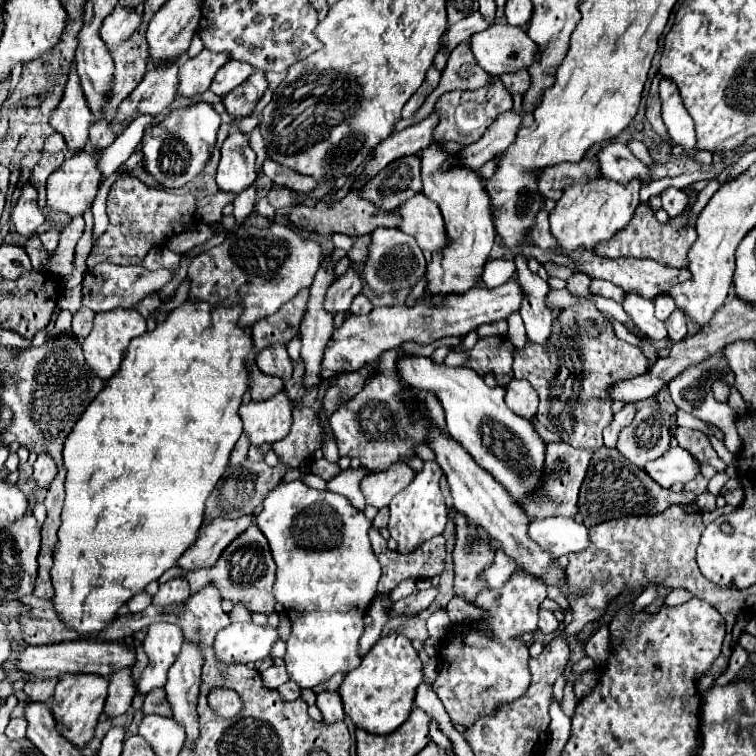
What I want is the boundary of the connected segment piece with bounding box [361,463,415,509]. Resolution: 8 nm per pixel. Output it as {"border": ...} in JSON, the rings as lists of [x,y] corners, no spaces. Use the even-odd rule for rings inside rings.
{"border":[[[405,463],[391,465],[387,471],[367,475],[361,481],[361,493],[365,495],[367,505],[373,505],[377,509],[387,507],[393,495],[403,491],[403,487],[407,487],[413,481],[413,475],[415,471]]]}

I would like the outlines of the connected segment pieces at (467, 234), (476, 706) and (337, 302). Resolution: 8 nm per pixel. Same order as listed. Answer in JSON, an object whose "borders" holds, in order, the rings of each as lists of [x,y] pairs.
{"borders":[[[[431,143],[421,155],[423,193],[439,205],[447,233],[447,245],[433,251],[431,261],[427,263],[427,287],[423,295],[423,303],[427,307],[439,307],[431,301],[431,297],[463,295],[465,291],[473,289],[483,275],[483,267],[495,241],[493,219],[489,215],[489,195],[485,195],[483,179],[473,171],[461,171],[461,167],[457,167],[457,171],[441,171],[441,163],[449,155],[451,153],[445,153],[437,143]]],[[[513,571],[509,581],[497,591],[483,591],[477,597],[477,607],[485,609],[491,615],[491,627],[495,637],[487,639],[479,633],[467,631],[463,625],[453,627],[449,635],[449,643],[441,645],[441,671],[433,685],[433,691],[445,705],[453,724],[470,727],[479,717],[481,711],[489,711],[495,715],[501,705],[513,703],[521,695],[525,695],[531,673],[529,673],[529,649],[517,639],[519,633],[531,633],[537,629],[537,611],[541,601],[547,597],[547,587],[537,583],[529,573]]],[[[351,263],[347,273],[327,289],[323,309],[333,317],[345,313],[357,293],[361,293],[361,279],[357,279],[357,265]]]]}

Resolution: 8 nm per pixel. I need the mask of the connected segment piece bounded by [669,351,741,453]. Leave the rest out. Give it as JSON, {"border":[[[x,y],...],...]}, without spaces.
{"border":[[[717,351],[715,355],[703,359],[701,363],[693,365],[693,367],[687,367],[681,375],[677,375],[677,379],[673,379],[673,381],[669,383],[669,391],[671,391],[671,397],[673,397],[673,401],[675,401],[675,405],[677,405],[679,409],[683,409],[683,411],[687,411],[687,413],[699,417],[701,421],[705,421],[705,423],[717,427],[719,431],[723,431],[723,435],[725,435],[725,439],[723,439],[725,447],[727,447],[731,453],[737,453],[737,451],[741,449],[741,435],[737,433],[737,427],[735,427],[735,423],[737,423],[737,413],[735,413],[729,405],[723,405],[723,403],[715,401],[713,391],[711,391],[711,383],[725,379],[729,373],[733,373],[733,371],[731,371],[729,363],[727,363],[727,359],[723,357],[723,351]]]}

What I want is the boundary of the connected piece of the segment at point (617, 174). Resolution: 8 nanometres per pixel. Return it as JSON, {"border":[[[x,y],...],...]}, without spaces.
{"border":[[[611,141],[607,143],[601,153],[597,155],[599,163],[601,163],[601,173],[607,179],[613,179],[617,183],[629,183],[633,179],[637,179],[641,185],[649,185],[651,183],[651,171],[647,165],[643,165],[627,145],[619,143],[619,141]]]}

